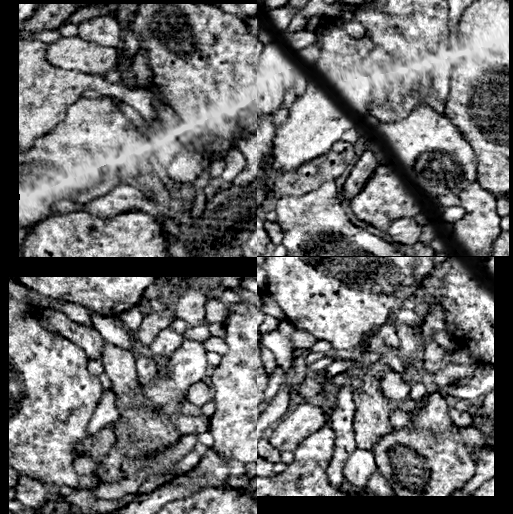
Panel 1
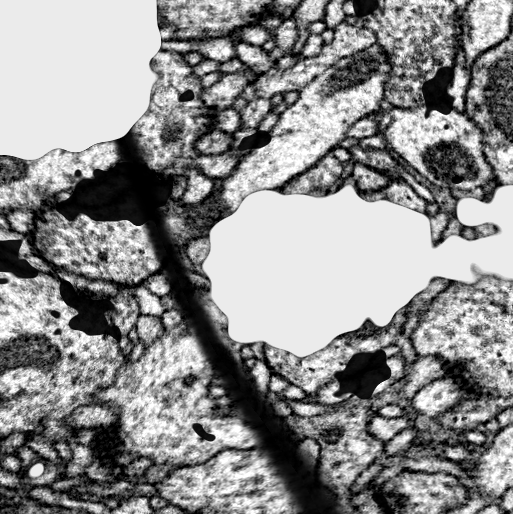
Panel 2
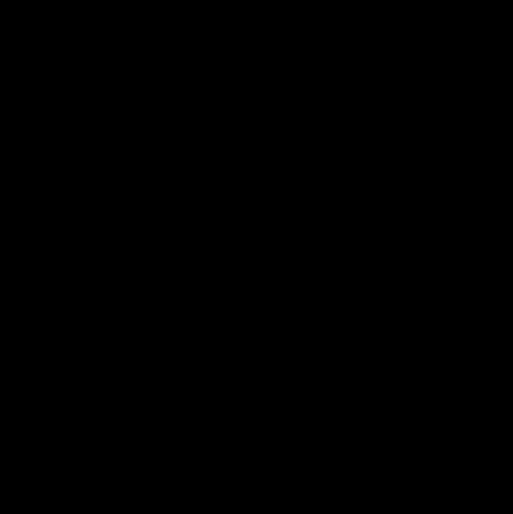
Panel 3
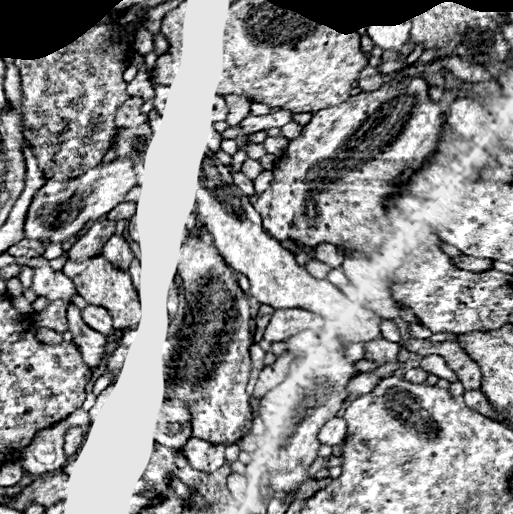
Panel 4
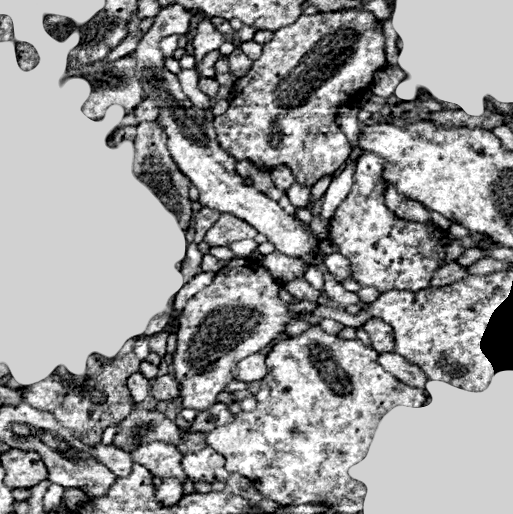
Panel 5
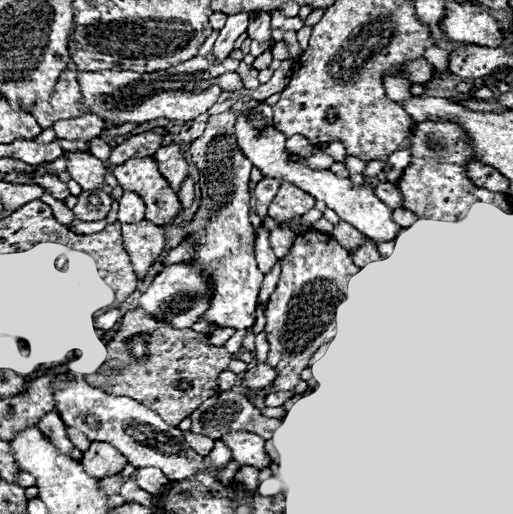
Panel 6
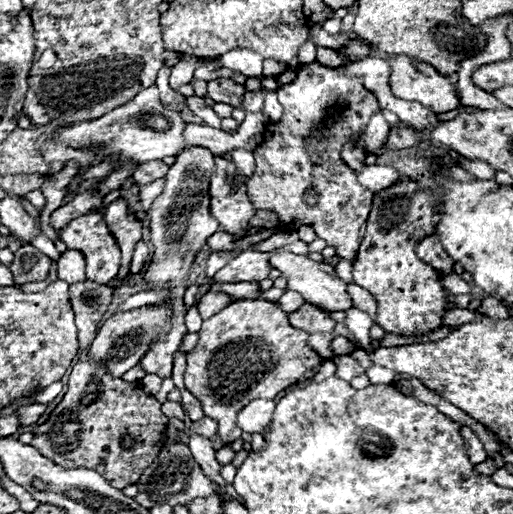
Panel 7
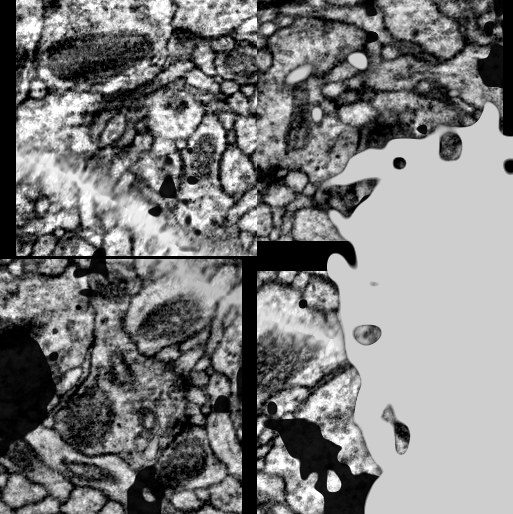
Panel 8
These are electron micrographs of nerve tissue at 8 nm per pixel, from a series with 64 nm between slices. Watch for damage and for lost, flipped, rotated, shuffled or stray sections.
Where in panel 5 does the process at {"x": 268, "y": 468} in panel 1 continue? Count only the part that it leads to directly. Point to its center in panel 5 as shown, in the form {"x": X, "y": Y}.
{"x": 205, "y": 465}

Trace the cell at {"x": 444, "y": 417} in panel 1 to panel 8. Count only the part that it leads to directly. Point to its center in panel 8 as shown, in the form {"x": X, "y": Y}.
{"x": 85, "y": 503}

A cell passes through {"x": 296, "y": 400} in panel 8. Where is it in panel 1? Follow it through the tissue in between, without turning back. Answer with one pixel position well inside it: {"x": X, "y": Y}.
{"x": 197, "y": 393}

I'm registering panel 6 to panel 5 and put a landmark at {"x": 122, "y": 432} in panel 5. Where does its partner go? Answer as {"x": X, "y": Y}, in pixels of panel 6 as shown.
{"x": 204, "y": 415}

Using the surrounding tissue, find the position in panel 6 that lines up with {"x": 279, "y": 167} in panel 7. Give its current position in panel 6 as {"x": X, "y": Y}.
{"x": 303, "y": 97}

